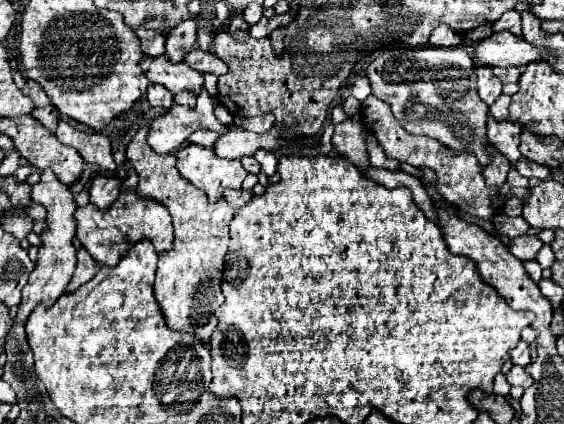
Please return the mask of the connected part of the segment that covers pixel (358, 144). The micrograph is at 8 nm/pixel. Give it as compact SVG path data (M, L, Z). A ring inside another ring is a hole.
M345 119L335 125L333 149L339 155L345 155L353 165L365 169L369 165L367 149L365 149L365 129L351 119Z

